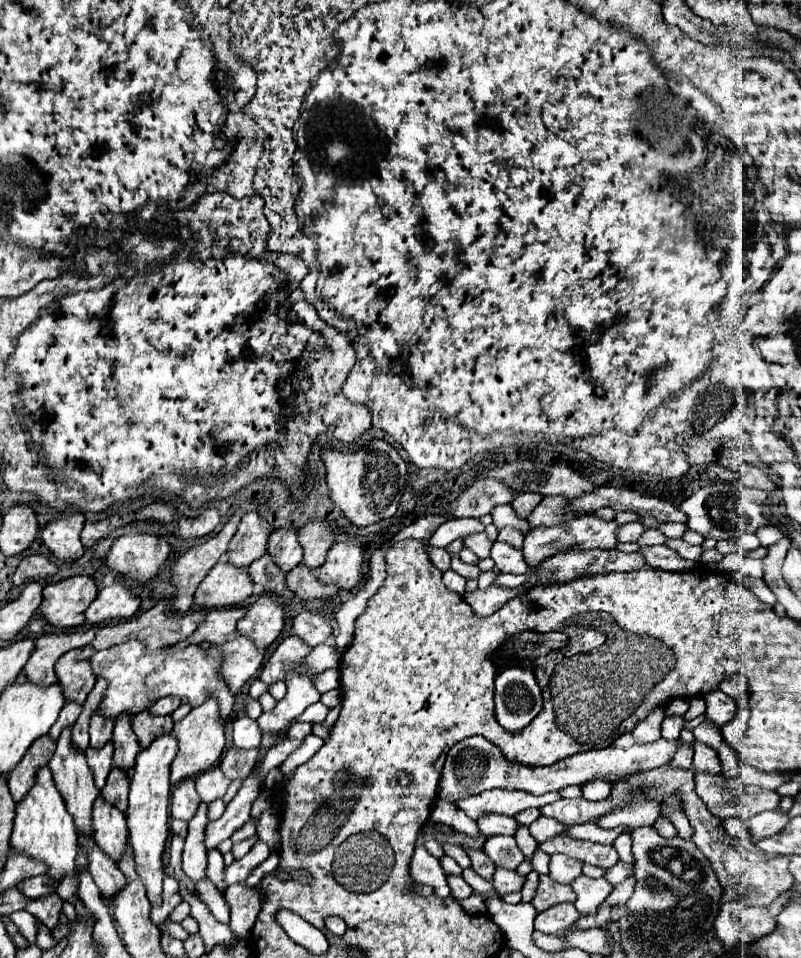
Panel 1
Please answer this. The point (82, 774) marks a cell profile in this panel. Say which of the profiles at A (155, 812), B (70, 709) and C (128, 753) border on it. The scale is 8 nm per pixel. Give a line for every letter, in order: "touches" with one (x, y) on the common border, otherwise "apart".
A: apart
B: touches (62, 730)
C: apart

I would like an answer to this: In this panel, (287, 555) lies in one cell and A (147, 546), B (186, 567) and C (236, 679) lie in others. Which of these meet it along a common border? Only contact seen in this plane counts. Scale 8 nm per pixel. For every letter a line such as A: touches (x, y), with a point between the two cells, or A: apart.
A: apart
B: apart
C: apart

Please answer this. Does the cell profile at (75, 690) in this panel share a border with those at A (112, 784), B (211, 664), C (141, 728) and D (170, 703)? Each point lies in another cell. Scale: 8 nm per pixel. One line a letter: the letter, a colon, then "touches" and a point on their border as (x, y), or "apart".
A: apart
B: touches (92, 669)
C: apart
D: apart

